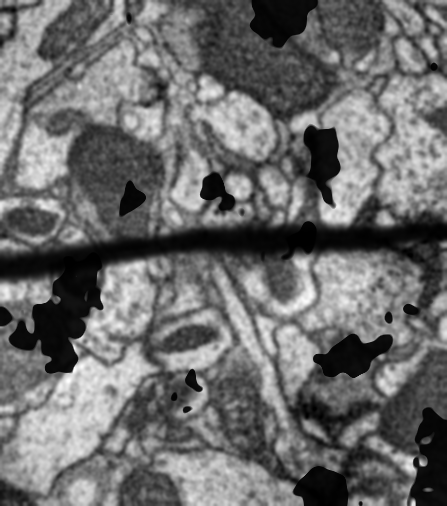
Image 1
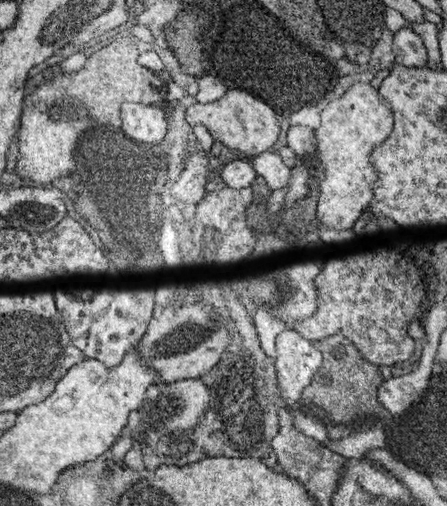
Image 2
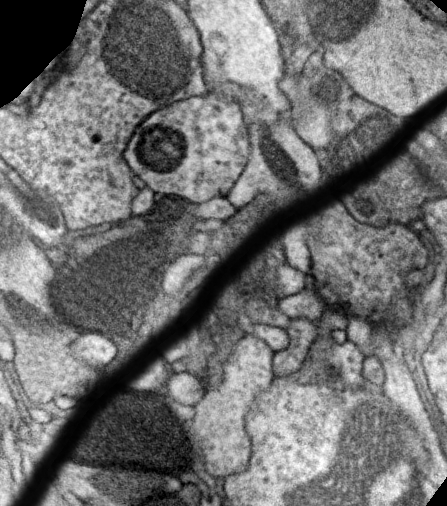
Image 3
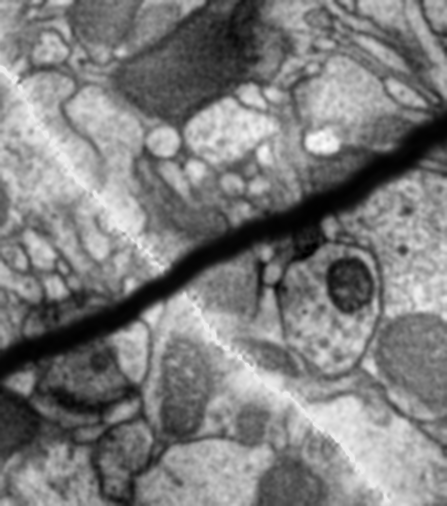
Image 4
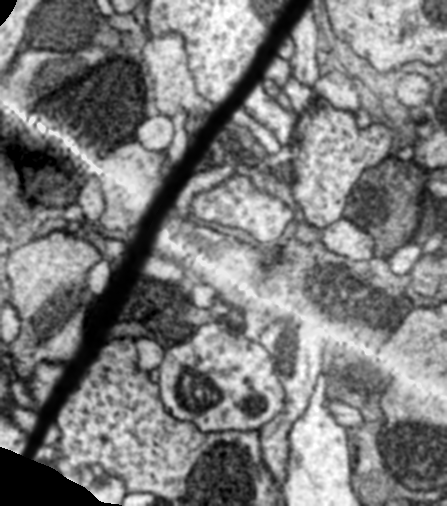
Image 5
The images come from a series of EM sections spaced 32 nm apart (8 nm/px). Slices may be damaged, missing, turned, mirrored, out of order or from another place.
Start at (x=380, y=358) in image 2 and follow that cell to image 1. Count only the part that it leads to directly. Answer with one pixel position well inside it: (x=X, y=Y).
(x=366, y=287)

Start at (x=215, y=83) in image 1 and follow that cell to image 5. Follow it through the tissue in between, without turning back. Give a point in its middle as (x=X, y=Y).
(x=90, y=198)

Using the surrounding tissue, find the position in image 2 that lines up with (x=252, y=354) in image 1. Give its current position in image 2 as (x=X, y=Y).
(x=252, y=355)

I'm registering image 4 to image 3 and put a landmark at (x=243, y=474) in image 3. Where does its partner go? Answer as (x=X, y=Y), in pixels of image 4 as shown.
(x=63, y=101)

